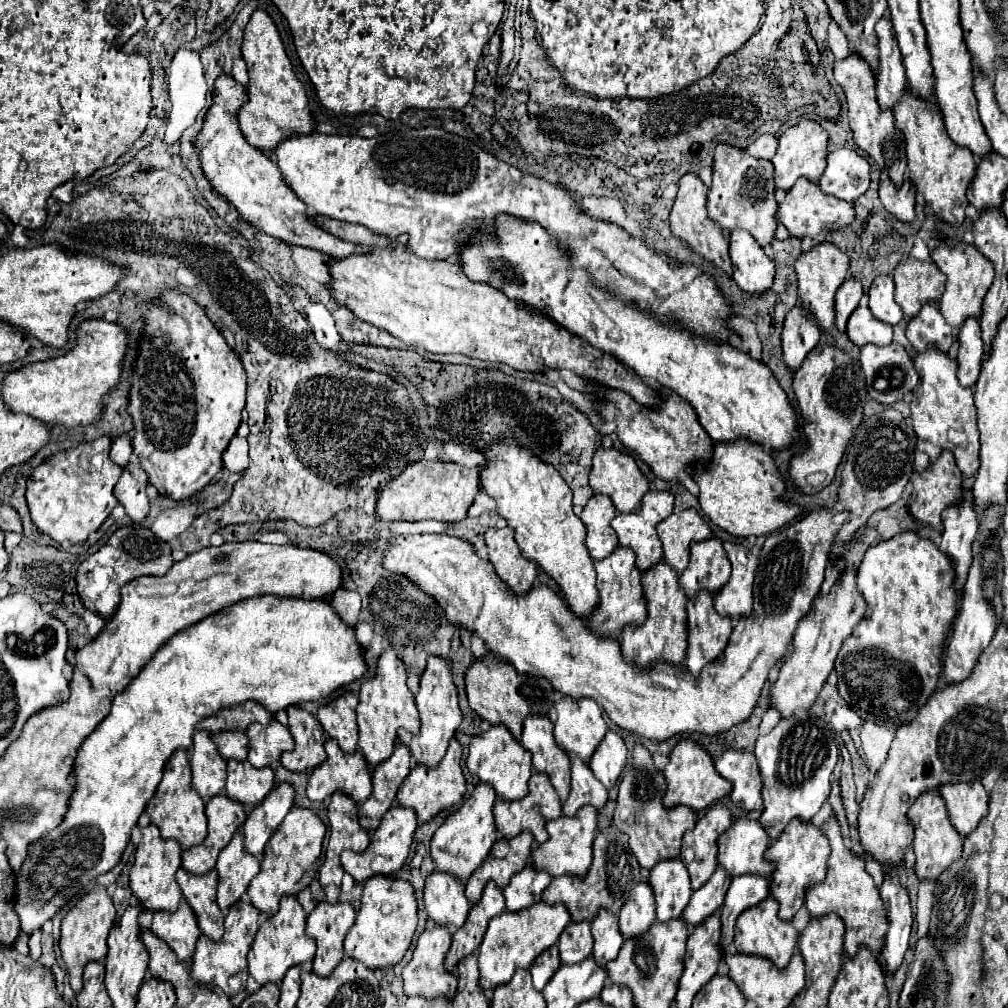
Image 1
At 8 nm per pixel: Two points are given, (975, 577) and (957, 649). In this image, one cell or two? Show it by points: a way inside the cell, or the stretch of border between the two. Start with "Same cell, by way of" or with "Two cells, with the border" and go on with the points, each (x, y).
Same cell, by way of (960, 635)

